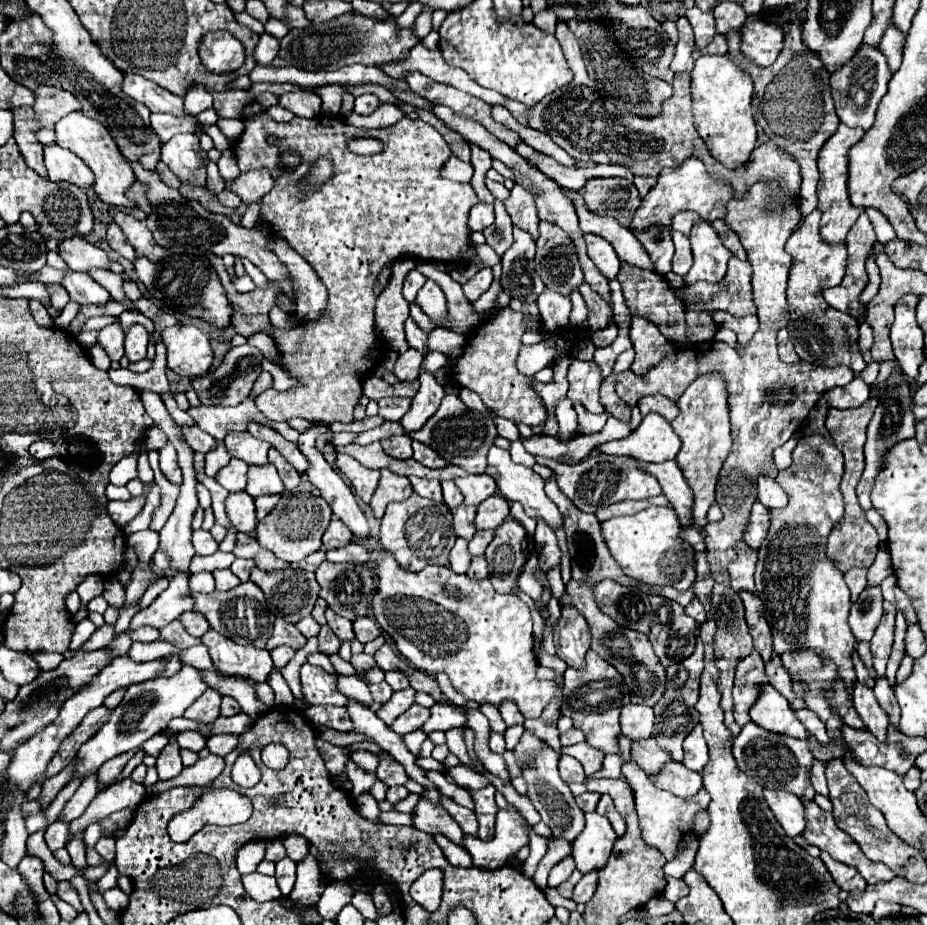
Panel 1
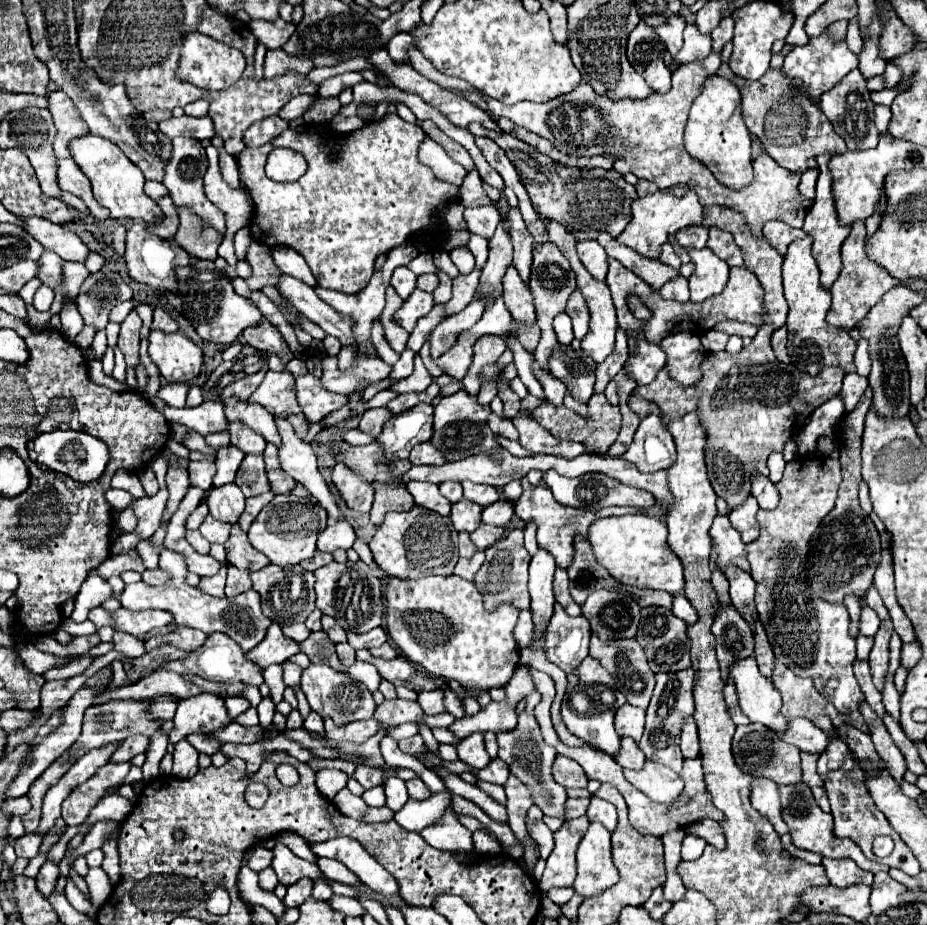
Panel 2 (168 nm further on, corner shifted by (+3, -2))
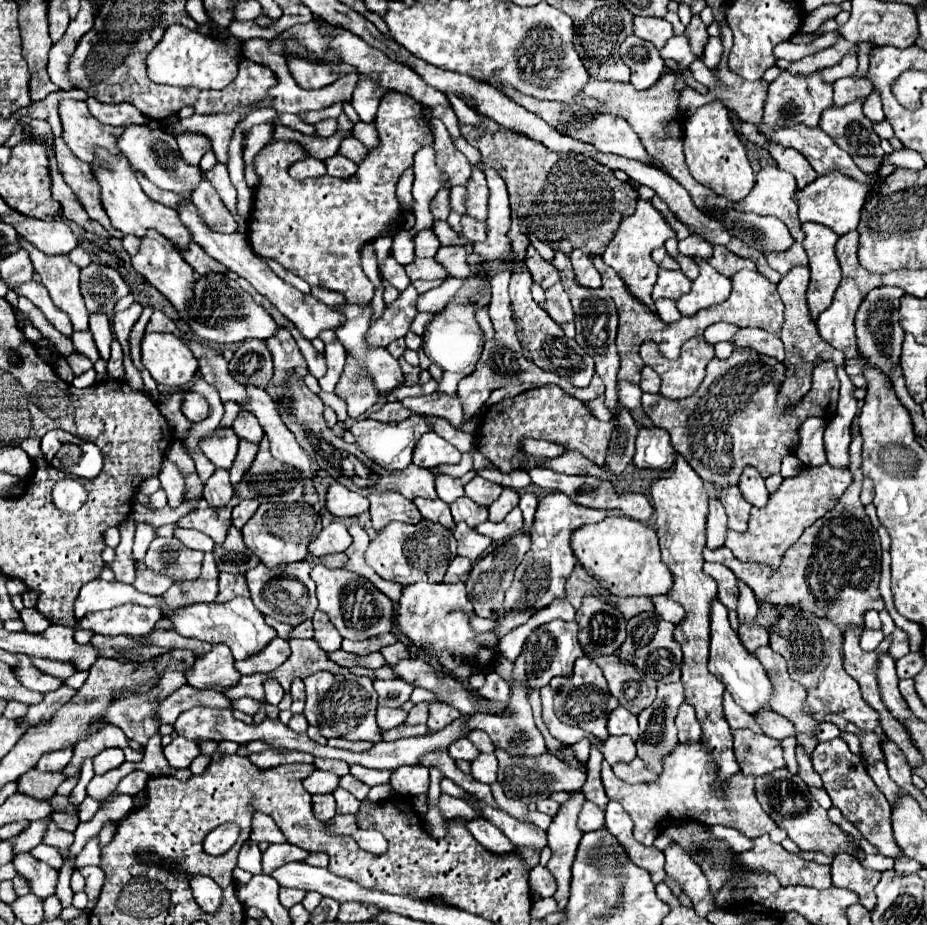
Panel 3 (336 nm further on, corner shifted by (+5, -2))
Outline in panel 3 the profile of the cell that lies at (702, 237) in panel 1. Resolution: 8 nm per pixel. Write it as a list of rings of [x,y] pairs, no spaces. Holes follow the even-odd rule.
[[[697,258],[695,262],[697,262],[701,274],[697,280],[693,280],[691,292],[677,300],[677,308],[679,308],[681,316],[695,316],[697,310],[721,304],[729,298],[729,292],[731,292],[731,280],[729,278],[719,274],[703,258]]]

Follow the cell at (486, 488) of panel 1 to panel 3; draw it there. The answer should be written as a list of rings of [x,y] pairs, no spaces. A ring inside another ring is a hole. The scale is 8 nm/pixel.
[[[475,476],[475,478],[465,486],[465,494],[467,494],[473,502],[477,502],[477,504],[481,504],[481,506],[491,506],[491,504],[501,496],[501,492],[503,492],[503,486],[499,486],[499,484],[495,484],[495,482],[489,482],[489,480],[481,478],[481,476]]]

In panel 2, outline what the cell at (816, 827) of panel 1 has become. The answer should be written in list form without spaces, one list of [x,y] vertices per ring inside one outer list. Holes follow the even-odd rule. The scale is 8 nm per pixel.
[[[799,782],[799,784],[793,784],[793,786],[779,786],[779,792],[781,792],[781,804],[783,804],[783,820],[787,822],[789,834],[791,834],[793,844],[797,848],[811,850],[811,852],[817,852],[817,854],[827,856],[827,858],[851,858],[861,870],[867,870],[867,872],[873,872],[873,874],[875,872],[889,872],[889,868],[885,864],[867,860],[867,856],[863,856],[861,848],[853,840],[837,838],[833,834],[833,816],[825,814],[819,808],[819,804],[815,802],[807,784]]]

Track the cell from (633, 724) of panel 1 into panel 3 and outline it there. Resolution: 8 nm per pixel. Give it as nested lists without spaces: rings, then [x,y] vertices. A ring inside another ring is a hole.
[[[623,706],[615,708],[607,720],[607,730],[613,736],[621,736],[627,734],[633,740],[639,738],[639,726],[637,726],[637,716],[633,716],[629,710],[625,710]]]

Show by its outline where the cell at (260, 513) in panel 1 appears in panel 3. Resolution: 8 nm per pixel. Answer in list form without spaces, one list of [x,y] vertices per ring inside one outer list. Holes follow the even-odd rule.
[[[241,500],[235,508],[233,508],[233,526],[235,528],[243,528],[243,524],[255,514],[259,502],[257,500]]]

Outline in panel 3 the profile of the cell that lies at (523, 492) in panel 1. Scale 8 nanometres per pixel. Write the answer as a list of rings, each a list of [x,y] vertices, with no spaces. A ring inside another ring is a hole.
[[[551,492],[539,498],[539,506],[531,526],[531,548],[525,554],[525,560],[519,564],[513,584],[505,592],[505,600],[503,600],[505,616],[497,620],[499,628],[495,628],[497,640],[503,638],[513,628],[525,624],[527,618],[533,616],[533,612],[547,608],[557,598],[565,598],[565,580],[571,576],[577,564],[577,558],[569,548],[569,538],[573,530],[577,530],[583,524],[601,522],[605,514],[607,514],[605,510],[593,510],[593,508],[573,504],[573,500],[569,500],[561,492]]]

